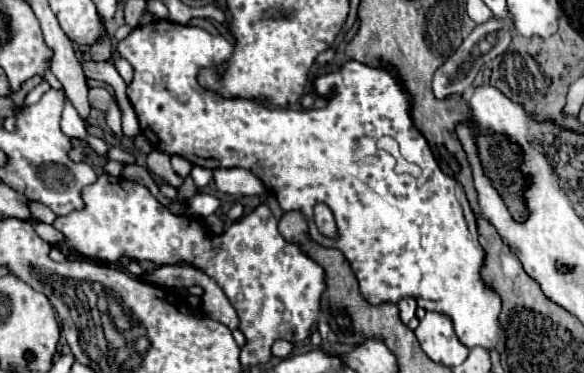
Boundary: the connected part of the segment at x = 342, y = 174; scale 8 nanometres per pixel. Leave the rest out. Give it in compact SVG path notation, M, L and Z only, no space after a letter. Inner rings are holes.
M154 21L136 27L116 49L134 67L128 99L138 115L142 135L154 149L168 155L180 155L192 165L206 169L244 167L252 171L266 189L274 193L284 211L300 211L306 215L310 237L316 243L344 253L360 281L360 293L370 305L398 303L404 297L414 297L422 309L450 317L456 337L468 349L480 345L490 351L498 345L498 315L502 301L480 277L486 253L478 241L475 214L463 186L442 173L426 139L412 125L410 95L386 73L386 67L366 67L358 61L348 61L338 71L342 81L332 91L326 107L268 109L252 99L224 99L198 85L196 71L200 67L210 67L210 61L228 61L232 55L234 47L222 35L210 35L200 27L176 25L172 21ZM384 135L392 135L392 139L398 141L400 155L420 167L420 177L406 173L398 175L396 157L376 147L376 141ZM318 201L332 209L338 223L338 239L328 239L318 233L312 219Z

